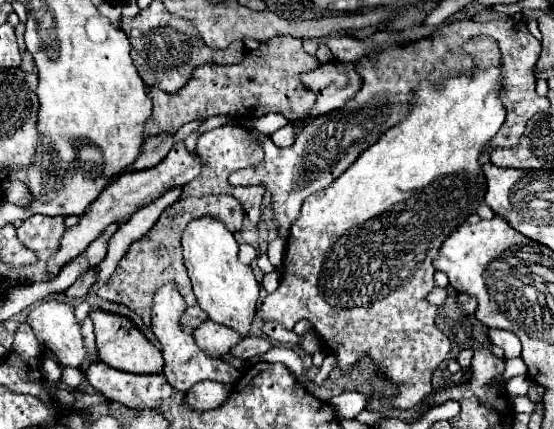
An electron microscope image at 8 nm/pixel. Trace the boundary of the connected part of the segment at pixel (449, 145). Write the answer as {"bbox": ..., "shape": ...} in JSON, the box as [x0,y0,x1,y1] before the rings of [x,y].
{"bbox":[258,38,506,410],"shape":[[[472,38],[466,46],[466,52],[470,52],[474,56],[476,62],[476,70],[474,74],[468,76],[456,76],[456,78],[448,78],[442,86],[432,86],[430,82],[424,82],[422,88],[416,92],[416,104],[412,106],[410,114],[404,118],[404,122],[400,122],[398,126],[394,126],[392,130],[388,130],[374,146],[370,146],[368,150],[364,150],[364,154],[360,154],[360,158],[342,174],[338,176],[326,190],[316,192],[314,196],[308,196],[302,204],[302,212],[298,216],[298,220],[292,224],[290,230],[290,238],[288,238],[288,248],[286,248],[286,262],[284,262],[284,272],[282,272],[282,282],[284,282],[284,291],[279,291],[279,287],[272,293],[267,294],[258,310],[258,314],[262,316],[262,320],[276,320],[280,324],[284,324],[288,330],[300,320],[308,320],[314,330],[318,332],[318,336],[324,342],[324,350],[328,350],[330,354],[336,356],[336,368],[342,372],[348,372],[352,364],[356,364],[362,354],[368,354],[372,358],[372,362],[378,368],[378,374],[382,378],[386,378],[388,382],[396,384],[396,386],[404,386],[402,392],[392,394],[390,396],[390,406],[396,410],[408,410],[412,406],[416,406],[418,402],[422,402],[422,398],[426,394],[430,394],[433,390],[431,383],[432,372],[438,368],[438,364],[446,358],[446,354],[450,352],[450,340],[448,336],[444,336],[440,330],[436,330],[436,314],[438,308],[426,302],[428,292],[434,288],[434,258],[438,256],[442,242],[470,216],[476,212],[476,208],[480,206],[480,202],[484,200],[486,194],[486,178],[482,174],[482,166],[478,162],[478,156],[482,152],[482,148],[490,142],[490,138],[500,130],[504,118],[506,118],[506,110],[498,100],[498,88],[500,88],[500,50],[496,46],[496,42],[492,38]]]}

